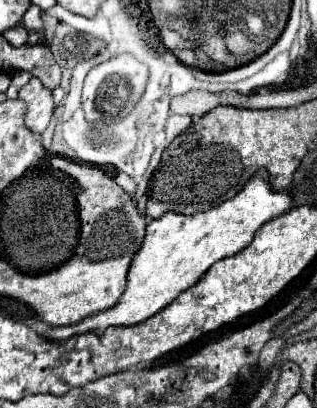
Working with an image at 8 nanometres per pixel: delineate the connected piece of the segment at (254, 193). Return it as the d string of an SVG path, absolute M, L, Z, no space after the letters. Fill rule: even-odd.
M259 169L249 183L227 203L221 203L219 207L213 207L211 211L203 211L197 215L177 215L177 213L165 213L159 219L153 219L145 227L145 239L135 253L135 259L131 261L129 273L127 273L127 287L109 311L99 311L95 315L89 315L87 319L67 325L67 327L51 327L43 333L45 339L51 339L51 343L61 343L63 339L69 339L71 335L83 335L83 333L95 333L103 335L107 327L131 327L137 325L163 307L167 307L177 295L191 289L213 263L219 259L231 257L239 251L243 251L251 241L257 229L283 215L293 207L293 199L287 193L275 193L269 187L269 175L265 169Z

